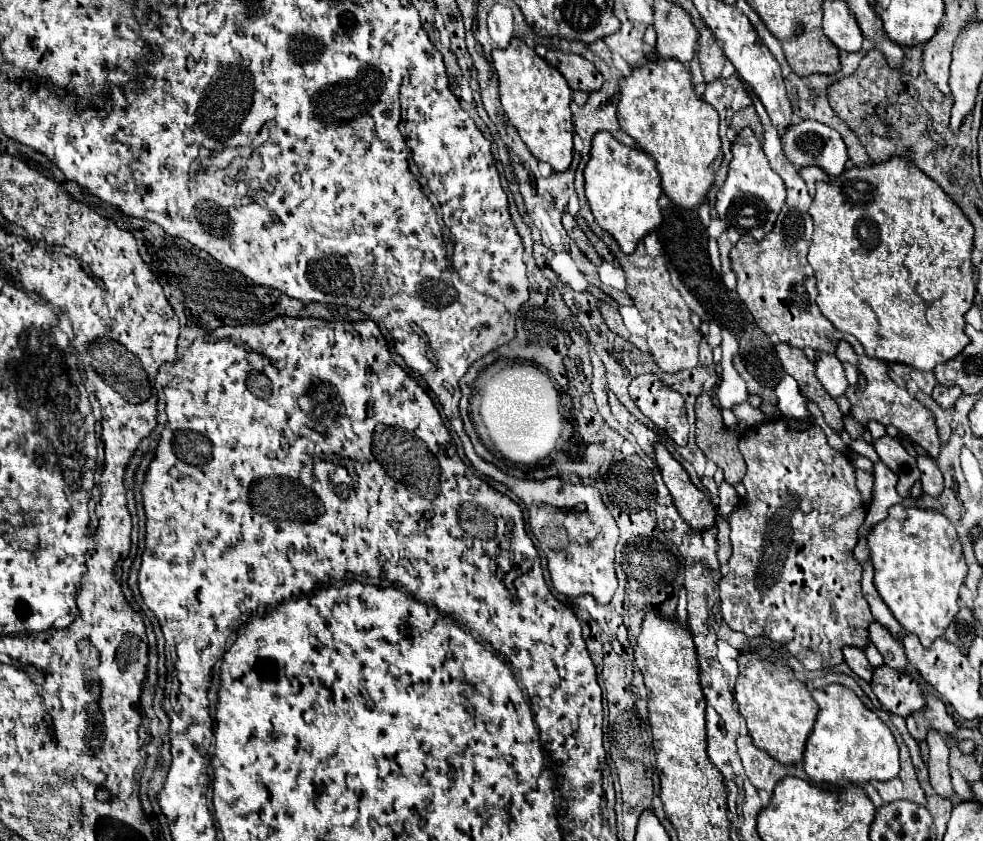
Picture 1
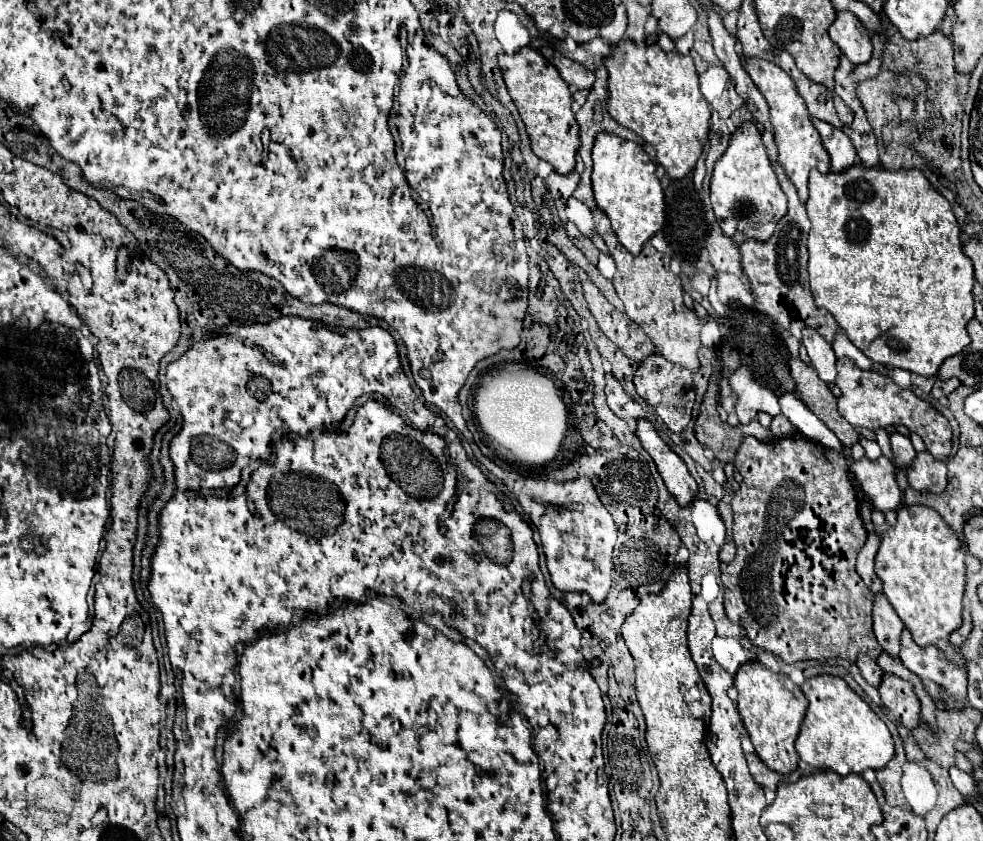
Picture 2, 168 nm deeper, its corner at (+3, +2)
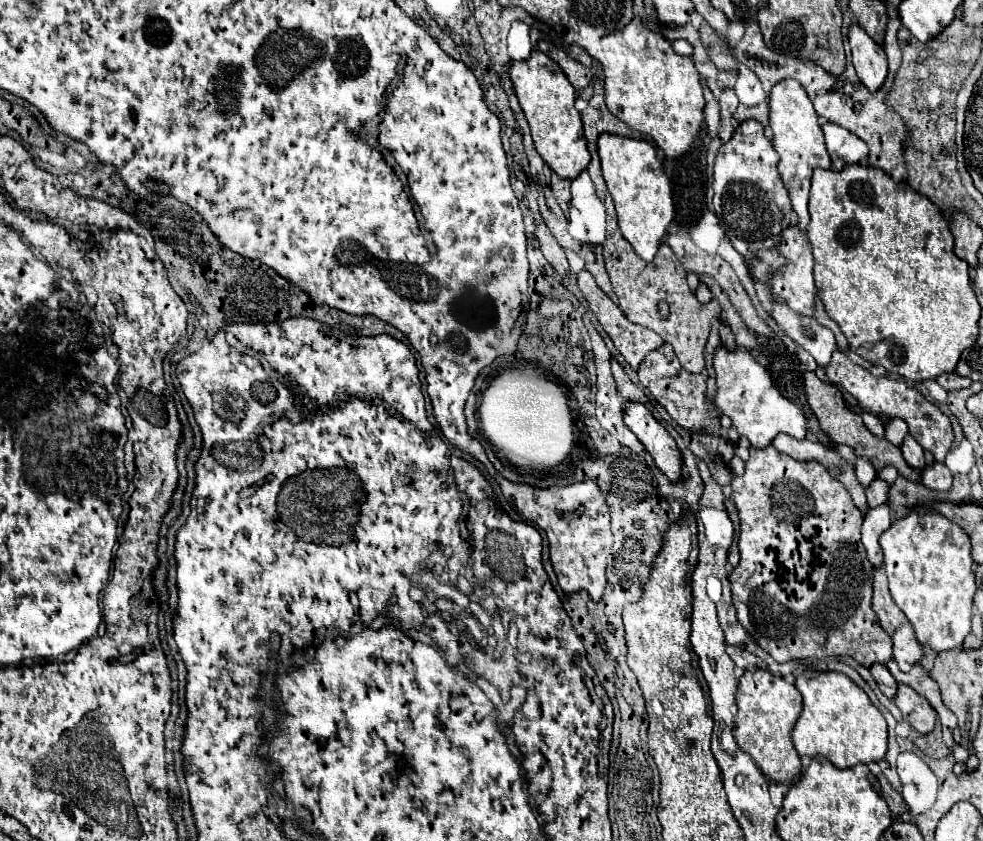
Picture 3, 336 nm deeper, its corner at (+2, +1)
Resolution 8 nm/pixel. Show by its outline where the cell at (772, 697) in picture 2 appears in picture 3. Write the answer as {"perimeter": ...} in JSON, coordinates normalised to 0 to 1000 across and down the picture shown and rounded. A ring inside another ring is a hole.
{"perimeter":[[[780,797],[758,799],[752,806],[750,818],[750,851],[748,851],[748,880],[756,894],[760,894],[774,918],[790,932],[805,932],[815,920],[815,904],[805,882],[805,868],[815,849],[813,820]]]}

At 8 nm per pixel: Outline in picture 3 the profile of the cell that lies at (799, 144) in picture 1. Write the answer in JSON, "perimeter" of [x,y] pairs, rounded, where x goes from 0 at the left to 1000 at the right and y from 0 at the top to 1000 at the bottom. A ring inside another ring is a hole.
{"perimeter":[[[841,145],[837,147],[837,157],[839,157],[841,178],[849,202],[858,202],[858,197],[864,195],[874,195],[884,185],[882,171],[874,162],[866,159],[864,155]]]}

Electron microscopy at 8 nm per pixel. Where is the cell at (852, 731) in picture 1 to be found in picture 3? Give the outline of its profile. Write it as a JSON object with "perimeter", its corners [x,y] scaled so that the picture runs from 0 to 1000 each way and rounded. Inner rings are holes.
{"perimeter":[[[823,797],[811,804],[817,844],[807,866],[807,887],[813,899],[839,899],[847,911],[860,916],[870,908],[894,906],[902,892],[902,861],[884,828],[856,799]]]}

